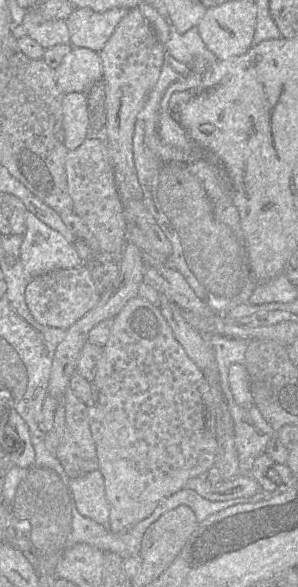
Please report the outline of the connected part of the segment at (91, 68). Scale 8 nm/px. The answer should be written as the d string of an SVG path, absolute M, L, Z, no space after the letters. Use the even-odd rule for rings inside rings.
M74 47L54 71L56 84L64 94L86 94L93 85L103 80L99 52L82 47Z

